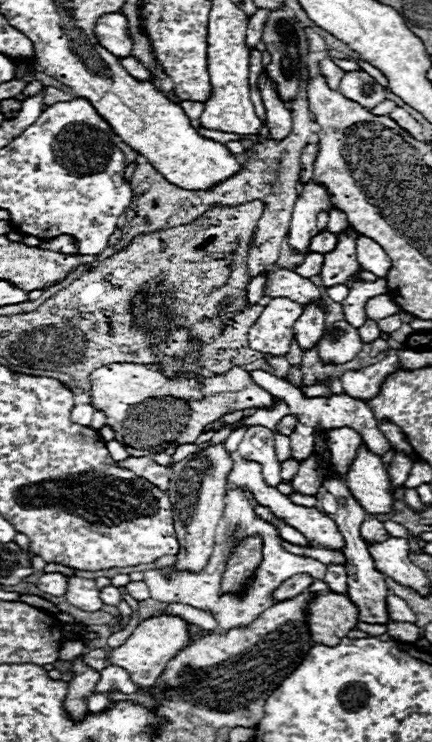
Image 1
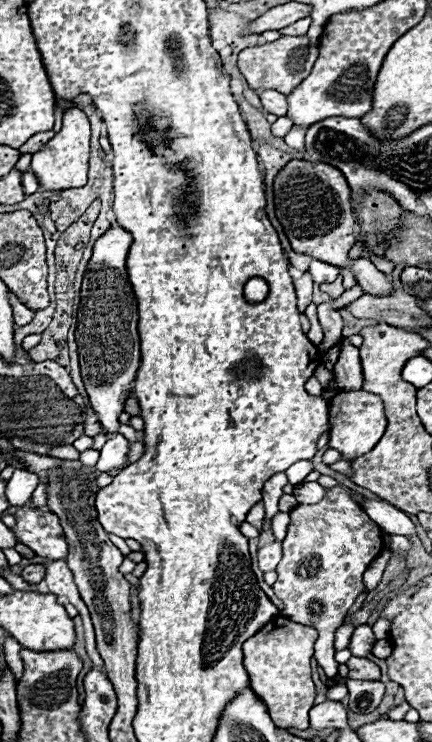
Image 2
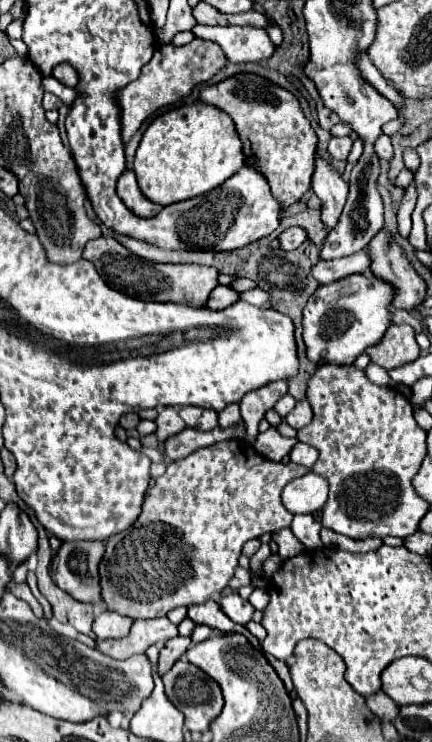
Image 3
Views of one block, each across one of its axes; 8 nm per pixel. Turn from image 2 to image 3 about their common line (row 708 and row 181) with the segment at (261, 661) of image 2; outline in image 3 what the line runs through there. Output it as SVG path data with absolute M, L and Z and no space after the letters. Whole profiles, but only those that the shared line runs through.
M238 74L234 78L228 78L228 80L220 82L220 84L204 88L200 92L200 98L206 104L218 106L220 110L224 110L234 120L238 136L244 144L246 164L254 166L258 172L264 174L264 178L268 180L268 184L272 188L274 198L282 206L292 206L294 202L298 202L310 190L310 178L312 178L312 172L314 172L314 152L316 152L318 138L316 138L314 130L310 128L310 120L304 116L298 100L288 90L272 84L270 80L266 80L262 76Z

